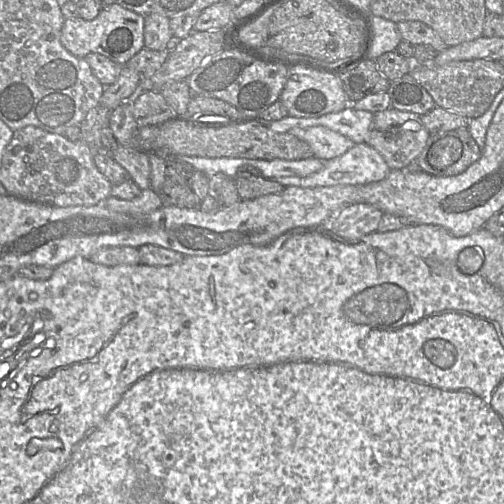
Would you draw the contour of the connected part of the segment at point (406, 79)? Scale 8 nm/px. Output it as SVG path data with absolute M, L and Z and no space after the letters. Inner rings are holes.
M409 74L390 81L387 93L391 100L391 108L396 110L422 116L436 107L431 95Z

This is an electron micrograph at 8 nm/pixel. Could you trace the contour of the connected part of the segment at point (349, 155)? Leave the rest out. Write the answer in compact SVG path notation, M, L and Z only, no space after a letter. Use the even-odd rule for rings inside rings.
M359 143L359 144L355 144L351 149L349 149L343 155L325 161L324 166L319 171L311 175L305 177L277 177L277 178L272 178L271 180L276 180L282 186L284 186L284 188L290 186L312 188L312 187L324 187L324 186L335 186L335 185L358 185L358 184L368 184L368 183L381 181L387 177L390 171L391 169L389 168L386 161L377 150L375 150L372 146L368 145L367 143Z

